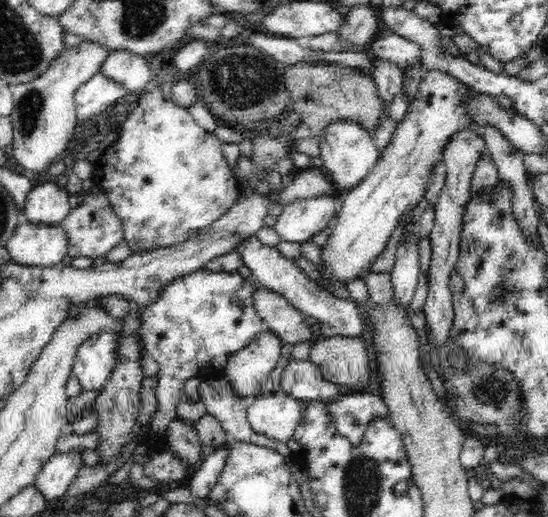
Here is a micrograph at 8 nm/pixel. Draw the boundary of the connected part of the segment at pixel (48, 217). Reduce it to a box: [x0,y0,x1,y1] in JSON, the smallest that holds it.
[18,179,72,225]

